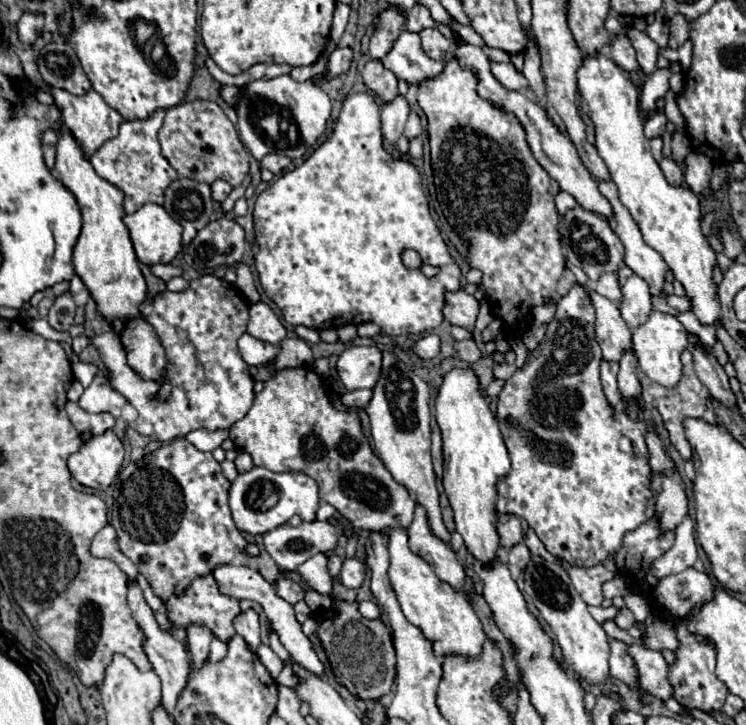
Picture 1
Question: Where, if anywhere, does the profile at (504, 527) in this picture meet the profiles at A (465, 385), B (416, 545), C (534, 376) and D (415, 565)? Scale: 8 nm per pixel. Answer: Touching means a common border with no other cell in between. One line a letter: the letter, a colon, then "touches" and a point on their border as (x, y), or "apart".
A: touches (496, 529)
B: apart
C: touches (516, 515)
D: apart

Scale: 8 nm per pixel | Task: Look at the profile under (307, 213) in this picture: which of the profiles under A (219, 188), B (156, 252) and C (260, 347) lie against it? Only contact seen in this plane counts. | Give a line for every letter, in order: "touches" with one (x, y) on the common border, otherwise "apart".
A: apart
B: apart
C: apart

